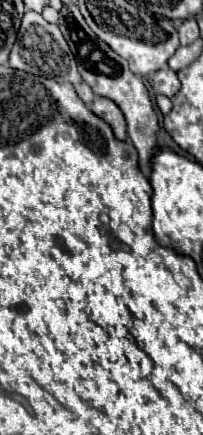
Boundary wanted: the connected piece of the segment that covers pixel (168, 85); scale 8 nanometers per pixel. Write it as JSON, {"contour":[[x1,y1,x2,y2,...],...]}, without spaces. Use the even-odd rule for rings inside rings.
{"contour":[[161,68,153,76,153,90,167,98,173,98,179,92,179,78,171,68]]}

